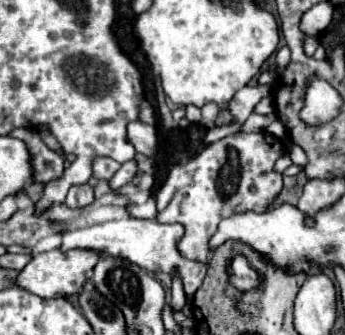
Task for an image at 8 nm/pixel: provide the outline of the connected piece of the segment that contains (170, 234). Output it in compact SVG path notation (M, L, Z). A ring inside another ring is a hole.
M100 207L88 211L71 222L62 232L62 242L58 248L62 252L74 250L74 248L94 250L100 254L100 258L106 258L106 256L122 258L148 272L166 272L166 274L178 272L182 276L186 296L192 298L196 288L204 280L206 264L196 260L186 260L180 256L176 244L182 236L184 236L184 226L180 224L160 224L156 222L156 219L132 218L121 208Z

